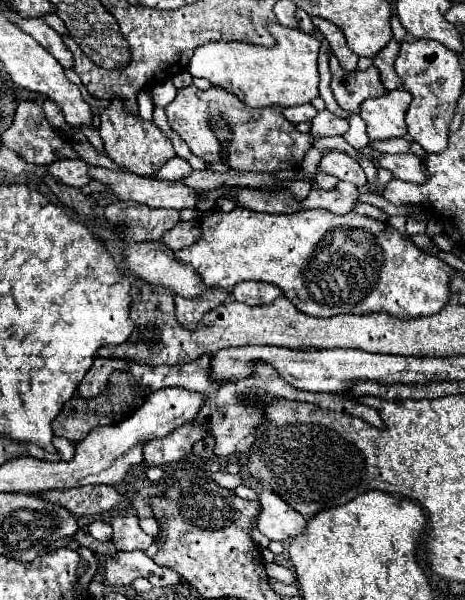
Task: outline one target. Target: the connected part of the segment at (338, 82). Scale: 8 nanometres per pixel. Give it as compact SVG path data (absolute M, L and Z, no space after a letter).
M331 54L331 90L335 94L337 104L347 110L347 112L359 112L359 106L363 104L363 100L367 98L377 98L383 96L387 90L381 82L379 70L375 66L367 68L365 72L345 72L341 70L337 58Z

